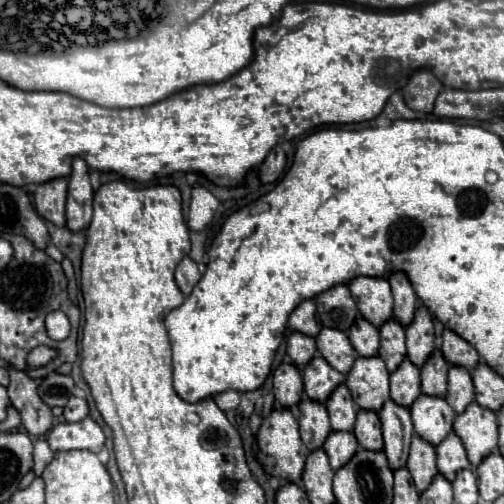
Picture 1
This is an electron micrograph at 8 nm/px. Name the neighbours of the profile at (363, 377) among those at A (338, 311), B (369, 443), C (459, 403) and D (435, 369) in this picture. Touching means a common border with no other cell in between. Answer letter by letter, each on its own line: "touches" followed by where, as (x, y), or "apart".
A: apart
B: touches (368, 410)
C: apart
D: apart

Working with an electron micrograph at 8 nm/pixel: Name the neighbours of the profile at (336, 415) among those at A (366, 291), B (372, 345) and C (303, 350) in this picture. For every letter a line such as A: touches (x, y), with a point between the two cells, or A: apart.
A: apart
B: apart
C: apart

